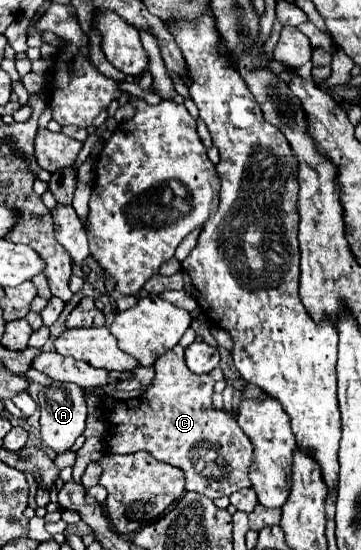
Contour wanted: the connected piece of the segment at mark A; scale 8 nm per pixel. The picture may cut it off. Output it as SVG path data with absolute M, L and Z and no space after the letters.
M50 383L48 387L40 389L38 393L38 405L40 405L40 433L44 439L44 447L52 449L54 453L64 453L68 451L74 441L82 435L84 425L86 425L86 399L84 399L84 389L72 383Z

